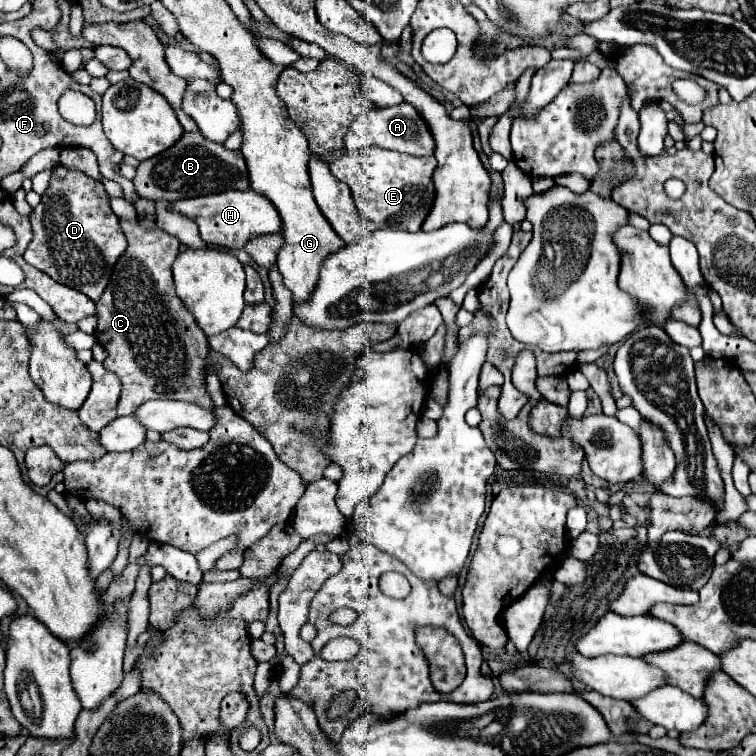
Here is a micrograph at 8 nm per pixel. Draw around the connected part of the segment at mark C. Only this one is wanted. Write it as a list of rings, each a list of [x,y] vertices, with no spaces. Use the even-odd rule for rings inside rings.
[[[119,218],[119,224],[127,238],[127,250],[119,256],[111,282],[97,302],[95,332],[97,340],[109,352],[103,364],[115,372],[123,384],[117,414],[131,414],[141,402],[159,398],[159,394],[153,392],[155,384],[175,390],[167,394],[167,398],[213,408],[203,380],[203,360],[209,352],[209,344],[173,286],[171,264],[177,256],[177,238],[163,232],[155,222],[141,218],[133,222]]]

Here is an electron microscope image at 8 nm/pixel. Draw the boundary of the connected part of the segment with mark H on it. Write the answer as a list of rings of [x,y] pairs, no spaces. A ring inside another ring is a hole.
[[[251,188],[179,200],[173,202],[173,208],[199,224],[199,232],[205,244],[215,244],[229,250],[241,250],[247,240],[255,236],[281,234],[283,228],[283,222],[279,222],[279,212],[275,212],[275,204],[271,204],[271,200],[267,200],[265,196],[255,194]]]

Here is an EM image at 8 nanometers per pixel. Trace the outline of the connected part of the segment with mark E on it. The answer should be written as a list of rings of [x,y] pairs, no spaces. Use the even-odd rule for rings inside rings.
[[[377,146],[345,152],[339,160],[329,164],[331,174],[351,188],[357,212],[361,216],[361,226],[367,232],[381,228],[393,230],[419,230],[427,212],[431,210],[431,200],[435,200],[435,188],[431,176],[435,170],[435,156],[417,158],[393,150],[383,150]]]

